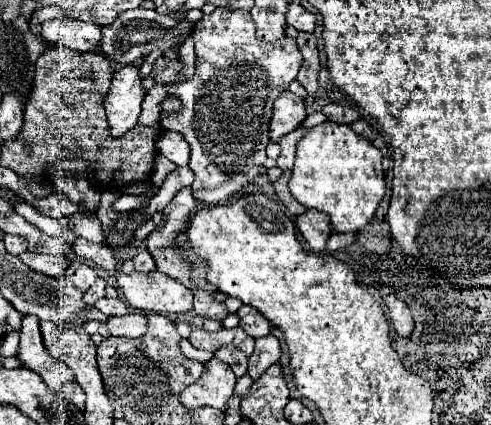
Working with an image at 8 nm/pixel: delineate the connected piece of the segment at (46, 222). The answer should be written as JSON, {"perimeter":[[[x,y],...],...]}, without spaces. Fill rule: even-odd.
{"perimeter":[[[26,202],[18,204],[18,206],[16,206],[16,212],[18,212],[20,216],[24,216],[30,224],[34,224],[36,228],[40,228],[42,232],[46,232],[46,234],[50,234],[50,236],[62,236],[70,246],[72,246],[72,242],[76,240],[76,236],[74,236],[74,232],[70,230],[70,226],[68,226],[66,220],[56,220],[56,218],[50,218],[50,216],[42,216],[40,212],[36,212],[34,206],[30,206],[30,204],[26,204]]]}

